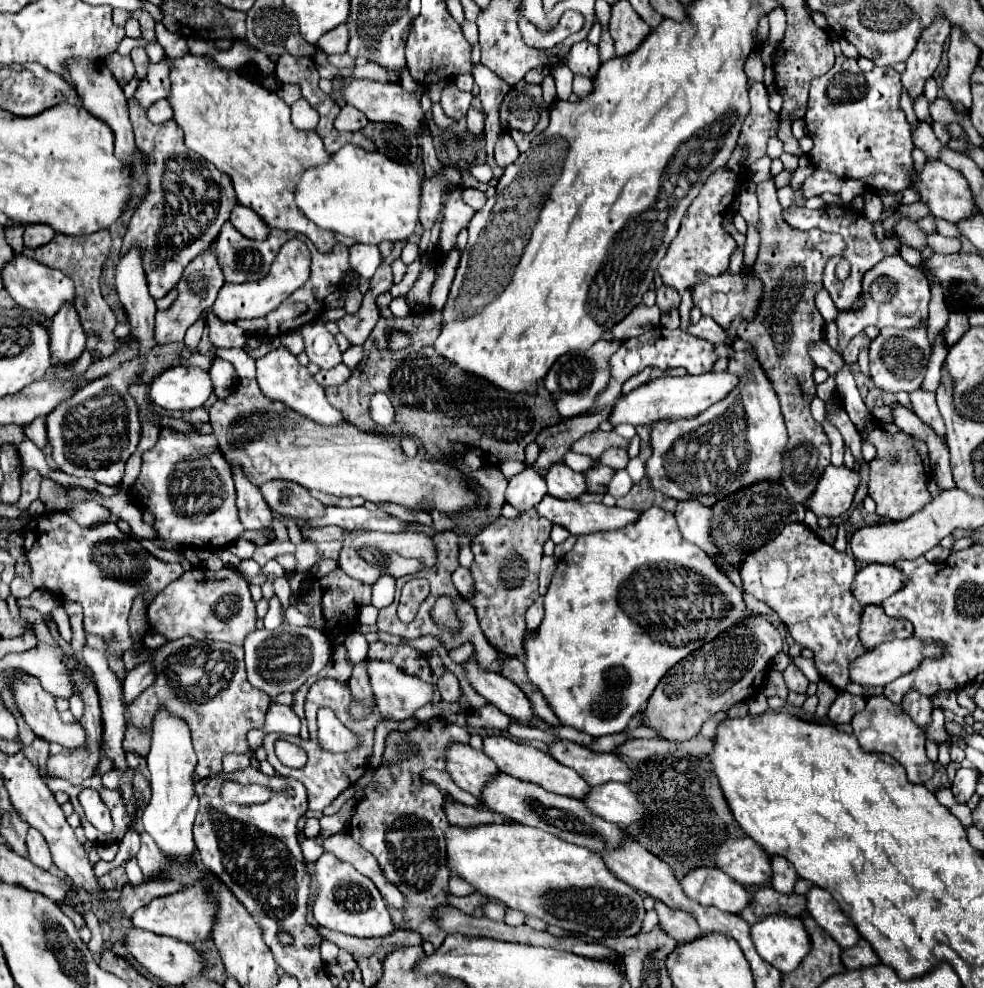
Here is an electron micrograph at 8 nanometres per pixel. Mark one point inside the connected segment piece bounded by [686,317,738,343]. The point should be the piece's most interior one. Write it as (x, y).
(708, 329)

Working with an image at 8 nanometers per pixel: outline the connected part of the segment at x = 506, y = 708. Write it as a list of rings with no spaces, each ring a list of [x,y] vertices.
[[[472,657],[462,663],[462,669],[470,681],[470,685],[492,705],[496,705],[502,713],[506,713],[512,721],[524,727],[532,727],[534,721],[534,711],[532,705],[528,703],[528,697],[514,685],[504,679],[504,675],[482,671],[476,667],[478,663],[472,663]]]

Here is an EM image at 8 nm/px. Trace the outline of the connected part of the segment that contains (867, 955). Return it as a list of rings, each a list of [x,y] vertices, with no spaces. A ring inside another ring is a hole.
[[[860,939],[858,945],[844,949],[842,959],[844,959],[846,969],[862,969],[862,967],[870,967],[870,965],[880,963],[878,955],[874,953],[874,949],[870,947],[870,943],[866,939]]]

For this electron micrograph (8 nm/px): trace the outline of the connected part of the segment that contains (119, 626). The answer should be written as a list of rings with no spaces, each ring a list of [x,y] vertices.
[[[56,511],[50,515],[42,515],[36,519],[30,519],[30,523],[24,527],[24,553],[32,565],[32,579],[24,581],[22,577],[14,577],[10,583],[14,597],[28,597],[34,589],[50,591],[58,595],[62,601],[76,601],[84,609],[84,631],[100,635],[108,639],[112,651],[128,651],[132,647],[132,637],[128,633],[128,613],[136,599],[136,595],[144,595],[146,601],[152,601],[168,583],[178,579],[182,575],[180,563],[164,563],[156,557],[152,557],[144,549],[126,551],[120,547],[122,543],[122,531],[114,523],[106,523],[94,529],[80,527],[74,523],[68,513]]]

